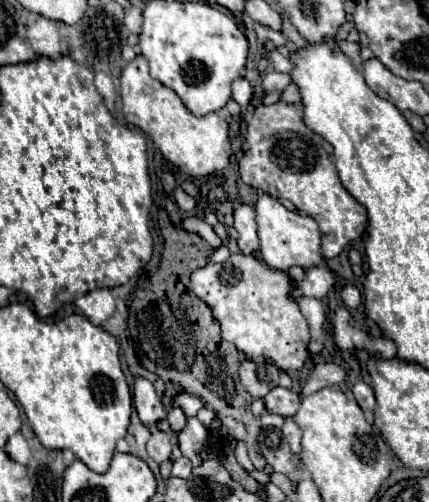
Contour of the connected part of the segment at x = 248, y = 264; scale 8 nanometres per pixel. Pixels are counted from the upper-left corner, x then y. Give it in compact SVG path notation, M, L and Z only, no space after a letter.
M235 253L225 263L207 263L203 269L193 271L191 275L191 289L199 299L203 299L207 305L213 307L215 319L221 323L221 335L225 341L231 341L241 349L247 357L267 357L271 359L279 369L283 371L297 371L305 365L305 359L309 355L309 325L307 319L301 315L295 301L289 299L289 275L285 271L277 271L261 263L253 255Z

